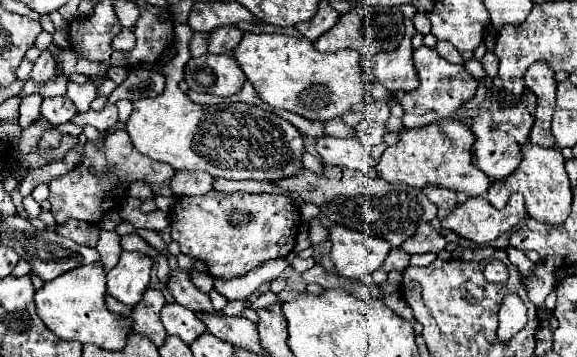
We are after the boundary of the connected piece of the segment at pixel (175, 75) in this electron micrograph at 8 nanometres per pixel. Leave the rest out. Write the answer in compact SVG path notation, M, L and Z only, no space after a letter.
M185 23L175 25L177 55L163 67L167 77L165 91L153 99L133 101L133 113L125 123L133 147L149 159L173 165L177 171L205 171L233 181L279 181L299 175L303 169L303 135L289 121L247 103L197 105L179 89L177 83L184 78L185 63L191 57L191 39L193 29Z

